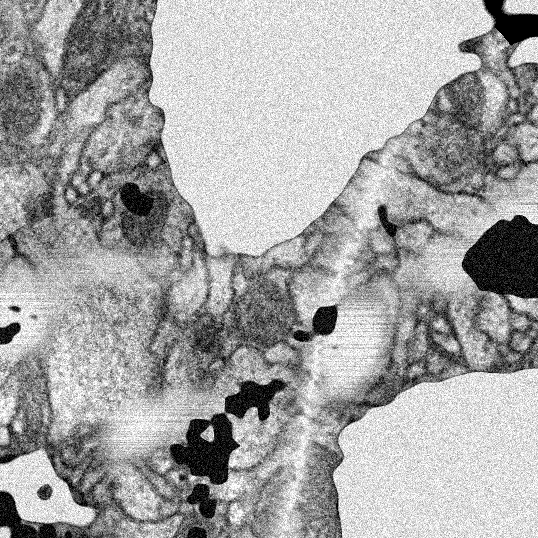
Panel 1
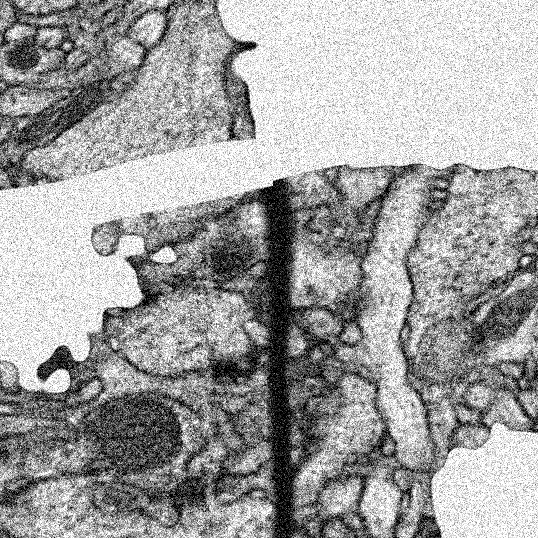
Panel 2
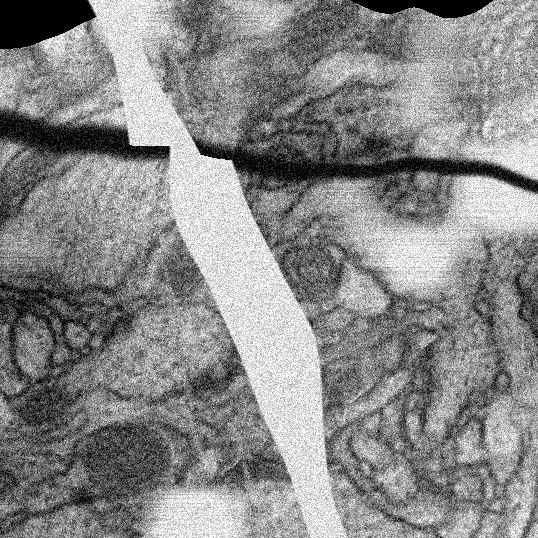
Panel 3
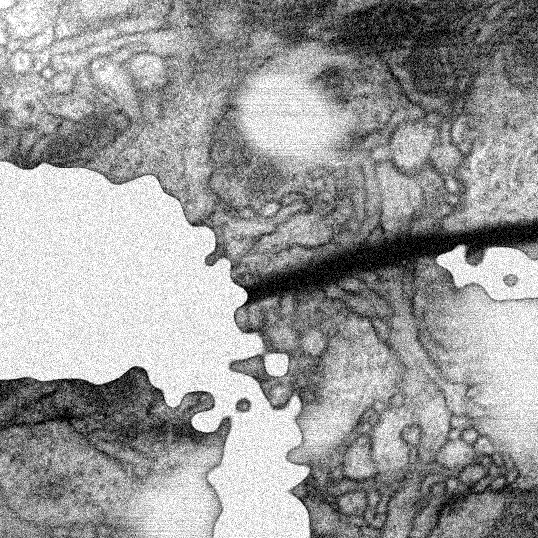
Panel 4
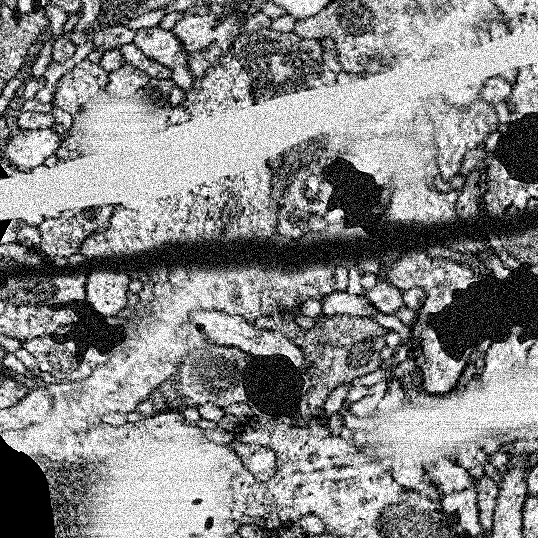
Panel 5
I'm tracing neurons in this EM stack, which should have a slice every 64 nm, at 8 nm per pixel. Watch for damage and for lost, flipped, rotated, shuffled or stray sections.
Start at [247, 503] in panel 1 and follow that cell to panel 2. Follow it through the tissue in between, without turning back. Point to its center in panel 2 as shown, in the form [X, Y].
[92, 389]

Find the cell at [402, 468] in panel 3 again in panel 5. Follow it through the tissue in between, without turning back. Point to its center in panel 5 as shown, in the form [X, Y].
[408, 467]

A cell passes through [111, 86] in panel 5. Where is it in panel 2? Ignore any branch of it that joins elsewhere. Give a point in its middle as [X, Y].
[58, 79]

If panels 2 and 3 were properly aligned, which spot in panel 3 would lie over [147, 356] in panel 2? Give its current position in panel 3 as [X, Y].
[128, 384]

